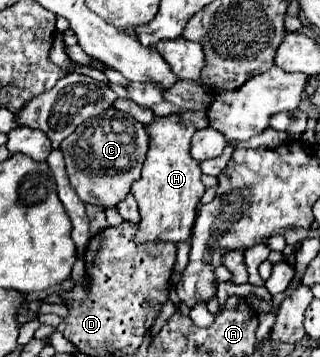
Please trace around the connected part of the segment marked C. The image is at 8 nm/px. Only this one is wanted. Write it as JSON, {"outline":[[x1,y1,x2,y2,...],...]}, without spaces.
{"outline":[[111,107,99,117,93,117,93,123,87,121,79,125,67,139,63,139,61,151,65,155,69,183,81,201,111,209,127,199,131,185,139,179,149,151,149,135,145,125,135,117]]}

